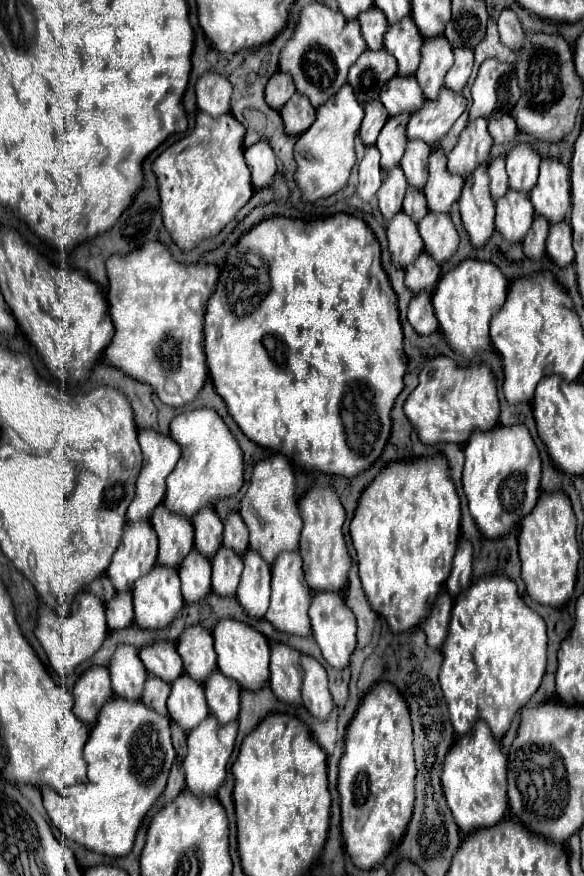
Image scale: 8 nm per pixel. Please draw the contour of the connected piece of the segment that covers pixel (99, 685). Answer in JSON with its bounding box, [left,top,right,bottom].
[73,666,113,726]

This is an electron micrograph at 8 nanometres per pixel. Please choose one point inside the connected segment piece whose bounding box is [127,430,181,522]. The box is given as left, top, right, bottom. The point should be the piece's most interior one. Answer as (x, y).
(160, 454)

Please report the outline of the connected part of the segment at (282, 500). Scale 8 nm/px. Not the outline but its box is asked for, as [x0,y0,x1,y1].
[239,454,301,564]

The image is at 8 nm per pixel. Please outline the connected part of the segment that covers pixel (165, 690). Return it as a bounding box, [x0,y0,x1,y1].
[141,674,171,716]

